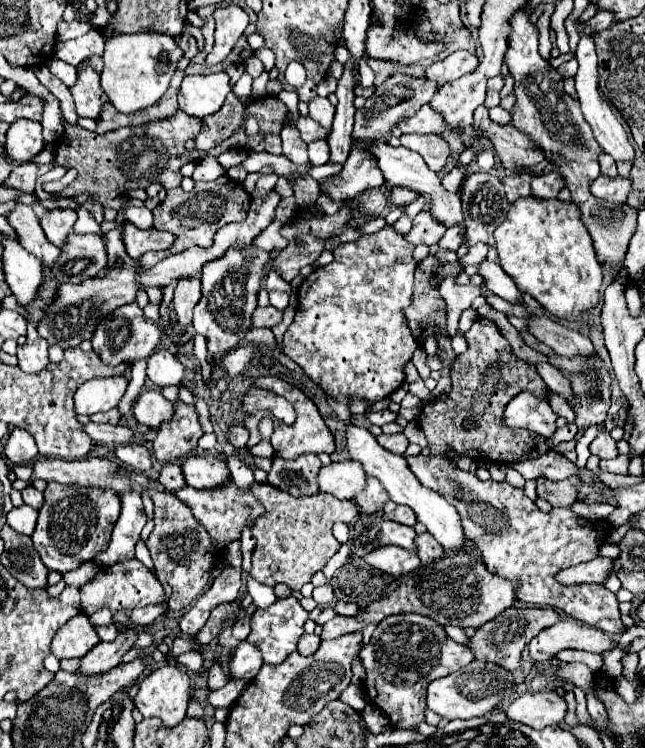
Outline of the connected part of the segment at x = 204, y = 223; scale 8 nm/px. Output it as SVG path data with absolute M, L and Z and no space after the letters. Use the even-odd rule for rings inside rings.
M226 174L212 180L212 182L198 182L192 192L184 192L182 188L168 190L166 200L154 208L154 224L160 230L172 232L178 240L174 242L172 248L164 250L164 252L148 252L146 256L142 256L140 258L142 266L144 268L154 266L162 258L168 258L172 254L180 254L180 252L184 252L196 244L198 246L210 246L212 234L216 232L218 226L222 226L226 222L246 220L246 214L250 210L250 202L252 202L252 196L248 192L244 194L244 188L240 184L236 184L234 180L230 180ZM244 202L246 202L246 208L244 208Z

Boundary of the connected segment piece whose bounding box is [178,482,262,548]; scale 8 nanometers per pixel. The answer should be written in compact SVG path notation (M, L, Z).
M230 482L230 488L212 488L206 492L198 492L186 486L178 490L178 496L180 500L186 500L186 504L190 504L194 518L206 526L206 530L210 532L210 536L214 536L214 540L220 542L220 548L230 544L230 540L238 540L240 530L246 524L252 524L262 514L262 506L254 500L254 496L250 496L250 490L242 492L232 482Z

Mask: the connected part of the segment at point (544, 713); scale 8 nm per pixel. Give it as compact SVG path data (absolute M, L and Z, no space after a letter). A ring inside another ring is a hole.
M528 692L516 698L506 714L530 728L542 730L546 726L558 726L566 716L566 702L556 692Z

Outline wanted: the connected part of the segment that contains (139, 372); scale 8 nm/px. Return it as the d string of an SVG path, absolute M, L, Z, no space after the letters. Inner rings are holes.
M136 360L130 368L130 384L128 384L128 390L124 394L124 398L120 400L118 404L118 410L122 412L122 416L132 410L138 394L142 392L144 388L144 378L146 378L146 360Z

